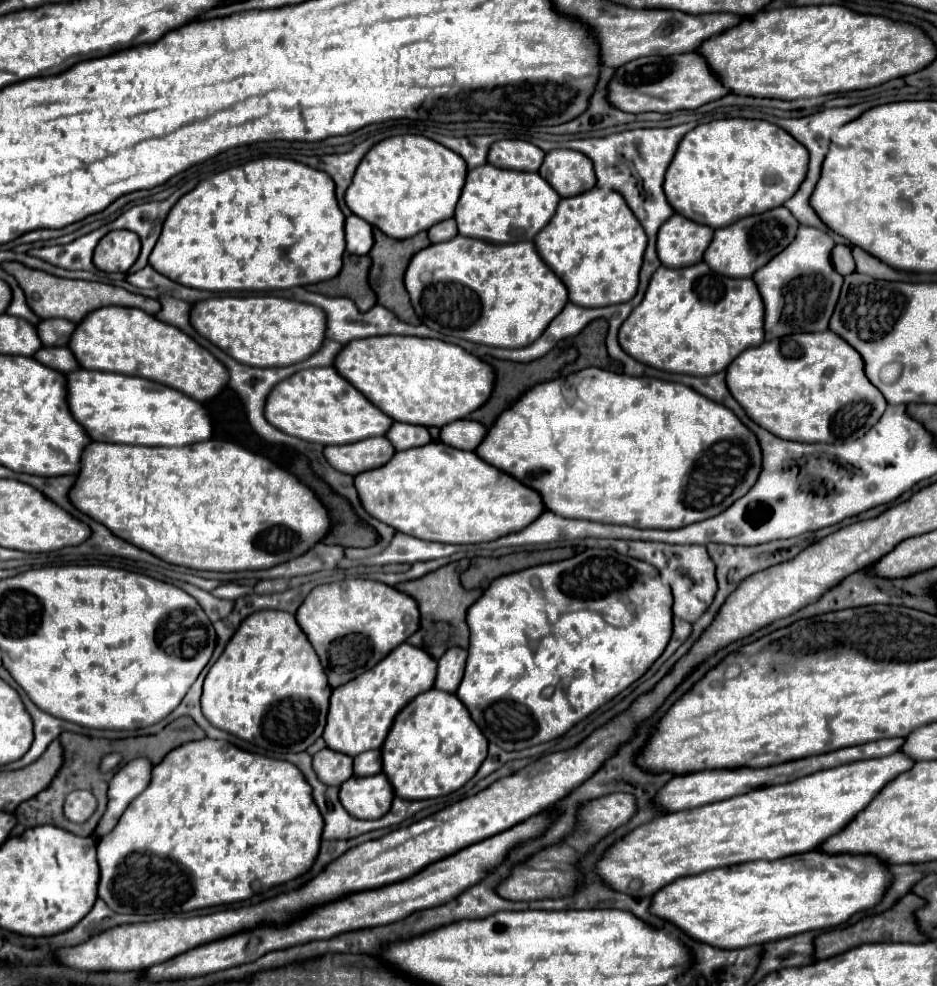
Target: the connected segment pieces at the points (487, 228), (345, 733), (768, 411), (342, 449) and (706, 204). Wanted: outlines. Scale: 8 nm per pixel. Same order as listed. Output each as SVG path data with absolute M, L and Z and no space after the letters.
M489 163L475 167L467 173L467 183L455 209L459 233L465 237L489 243L515 243L533 241L533 237L555 215L559 195L539 173L519 173L493 167Z
M409 643L393 649L375 669L361 673L355 681L333 689L331 707L327 715L327 725L323 739L329 749L357 757L363 751L381 749L395 715L419 693L425 693L433 687L437 673L437 661L423 649L415 649Z
M831 331L795 333L743 351L727 367L727 387L751 421L777 437L801 443L845 443L859 439L879 421L887 407L885 397L865 377L861 355Z
M373 437L363 439L357 443L347 445L329 445L323 449L323 455L327 463L347 475L357 475L375 467L385 465L393 457L395 449L391 447L387 437Z
M723 119L699 125L681 139L663 191L679 215L719 229L739 217L783 205L799 189L805 173L807 149L785 129L757 119Z

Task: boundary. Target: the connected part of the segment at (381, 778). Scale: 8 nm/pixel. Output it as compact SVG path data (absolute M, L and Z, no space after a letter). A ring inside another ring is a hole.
M385 773L371 777L351 777L341 785L339 799L357 819L379 819L391 809L395 791Z

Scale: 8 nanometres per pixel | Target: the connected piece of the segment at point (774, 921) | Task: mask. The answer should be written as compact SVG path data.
M815 849L801 855L791 855L787 859L741 863L675 879L671 885L653 895L651 913L673 923L691 939L705 945L715 949L741 949L793 937L805 931L837 927L857 911L877 905L889 887L889 879L889 867L873 855L827 855Z

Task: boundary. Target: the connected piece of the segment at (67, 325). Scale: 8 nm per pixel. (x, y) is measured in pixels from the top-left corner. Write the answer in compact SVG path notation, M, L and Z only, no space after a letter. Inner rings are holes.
M43 319L37 329L39 339L45 347L65 347L69 343L71 333L75 331L75 323L67 319Z

